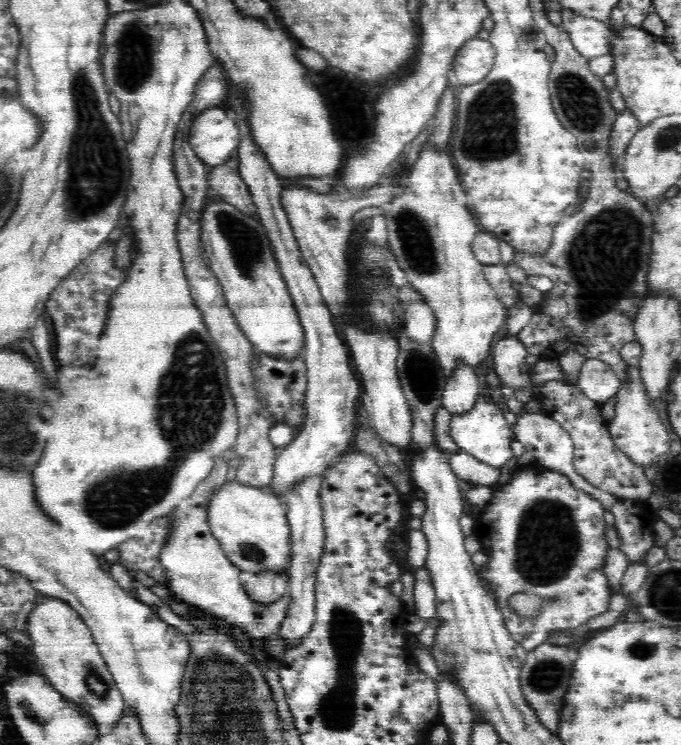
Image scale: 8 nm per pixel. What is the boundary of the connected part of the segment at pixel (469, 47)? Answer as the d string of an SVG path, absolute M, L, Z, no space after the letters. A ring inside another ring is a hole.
M472 38L456 53L452 66L452 79L457 86L480 82L494 68L496 51L492 44Z

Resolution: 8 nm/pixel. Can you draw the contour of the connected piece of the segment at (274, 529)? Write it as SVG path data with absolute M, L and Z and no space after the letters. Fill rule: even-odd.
M226 482L216 488L207 500L207 521L210 531L226 556L245 574L258 572L289 572L292 560L291 529L287 520L288 509L281 500L254 488L234 482Z

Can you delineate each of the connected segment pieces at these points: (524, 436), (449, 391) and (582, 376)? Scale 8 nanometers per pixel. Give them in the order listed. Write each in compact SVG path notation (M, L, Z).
M544 412L520 414L513 425L513 431L515 440L525 446L526 452L530 452L536 457L539 465L550 470L558 470L561 474L566 475L573 486L576 486L581 492L586 492L594 499L598 499L604 505L605 510L609 510L610 507L618 502L616 497L592 486L576 473L573 466L574 443L572 442L572 437L552 417L549 417Z
M460 364L444 386L442 404L453 414L464 414L478 400L478 377L474 366Z
M598 358L586 359L576 382L580 390L593 401L603 404L620 390L621 380L609 364Z

